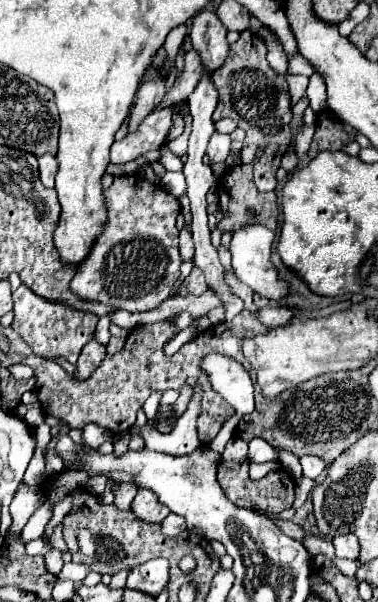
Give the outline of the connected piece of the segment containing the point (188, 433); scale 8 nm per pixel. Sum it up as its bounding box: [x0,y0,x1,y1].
[141,400,201,456]

